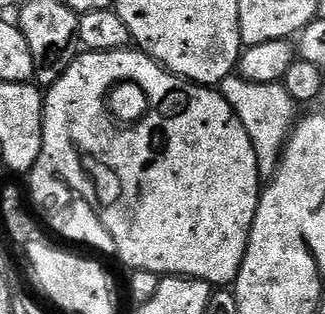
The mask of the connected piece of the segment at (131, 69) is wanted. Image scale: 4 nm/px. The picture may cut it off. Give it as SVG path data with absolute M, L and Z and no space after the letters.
M130 47L106 53L82 52L71 63L71 67L67 67L65 74L54 85L48 86L44 99L45 130L37 169L53 169L56 173L61 173L61 177L66 177L72 185L77 185L77 189L81 189L81 193L85 193L85 197L89 197L89 201L93 201L93 205L101 209L105 225L113 229L113 237L117 237L117 245L121 245L120 264L130 265L130 270L143 273L192 277L195 281L207 282L211 287L229 287L236 282L247 251L249 232L253 229L255 211L261 202L263 174L257 162L255 147L251 143L251 135L247 135L247 127L243 127L231 103L227 103L227 99L216 88L194 85L184 77L176 77L140 49Z

